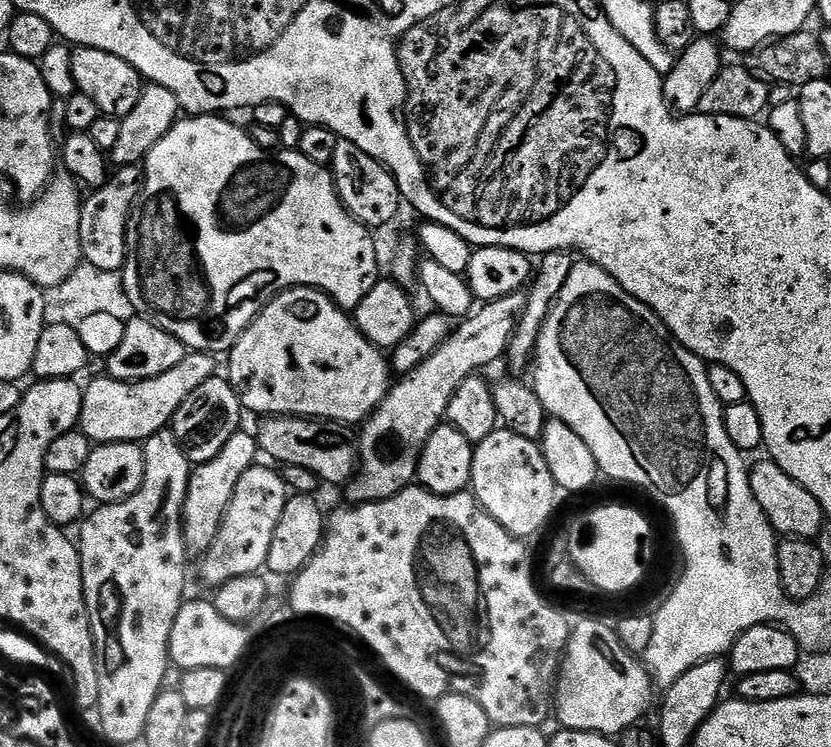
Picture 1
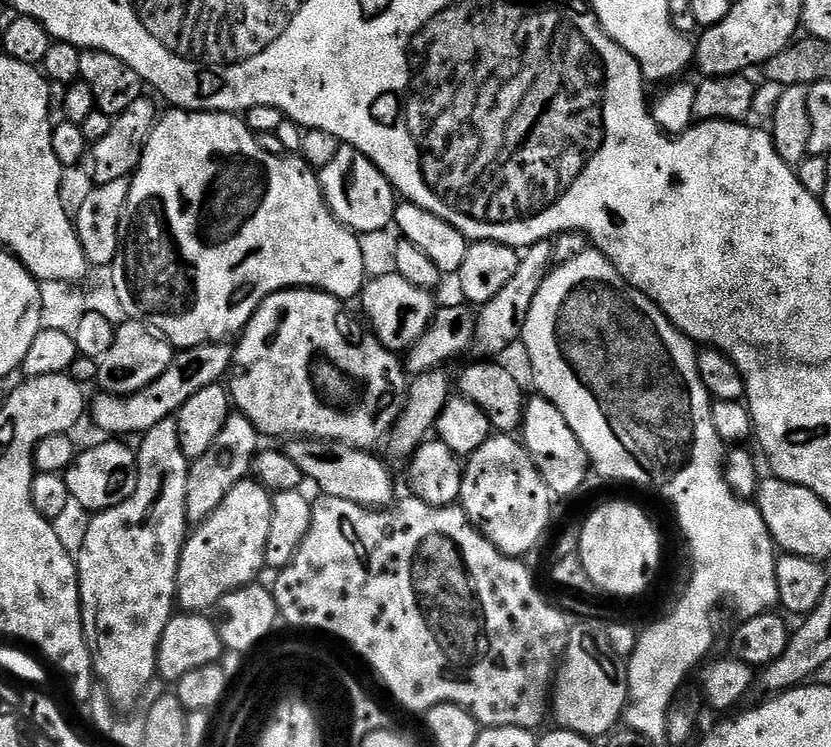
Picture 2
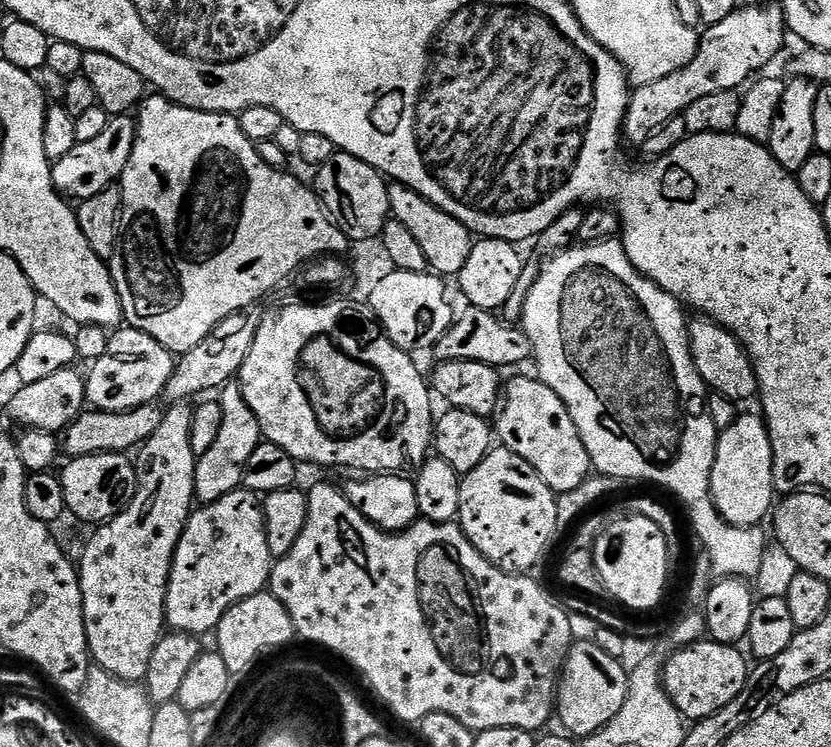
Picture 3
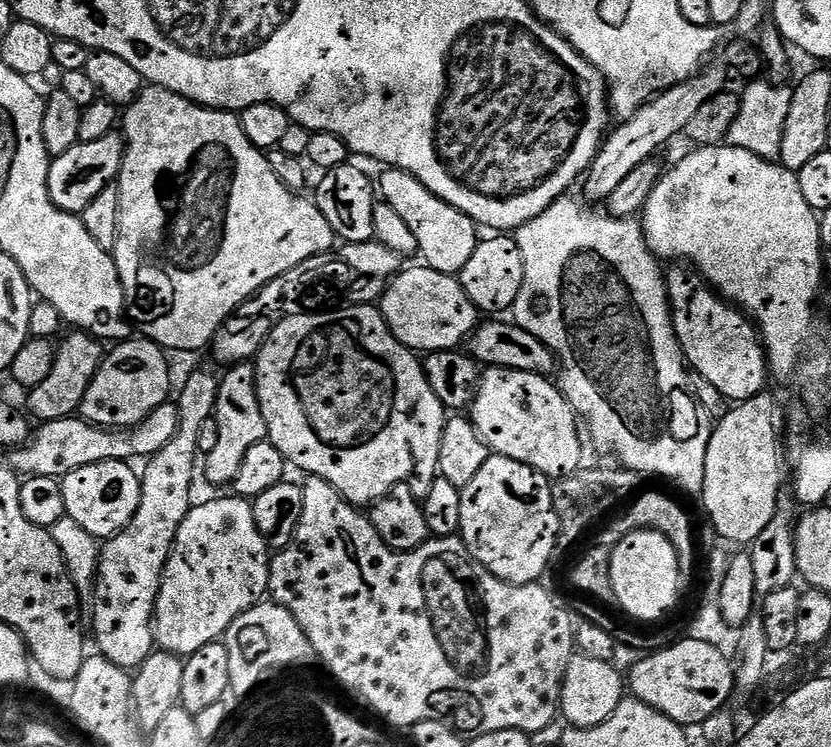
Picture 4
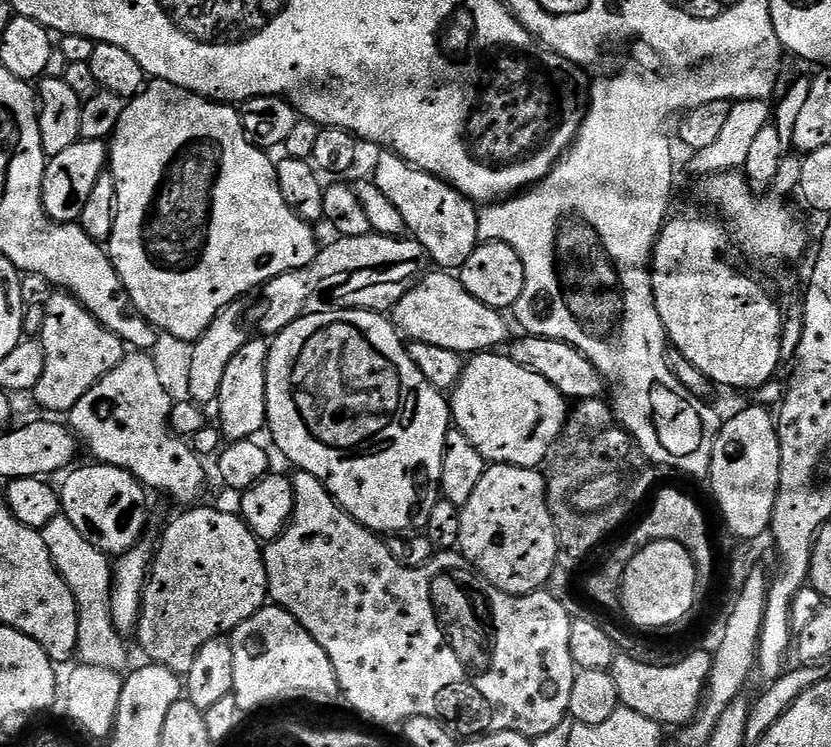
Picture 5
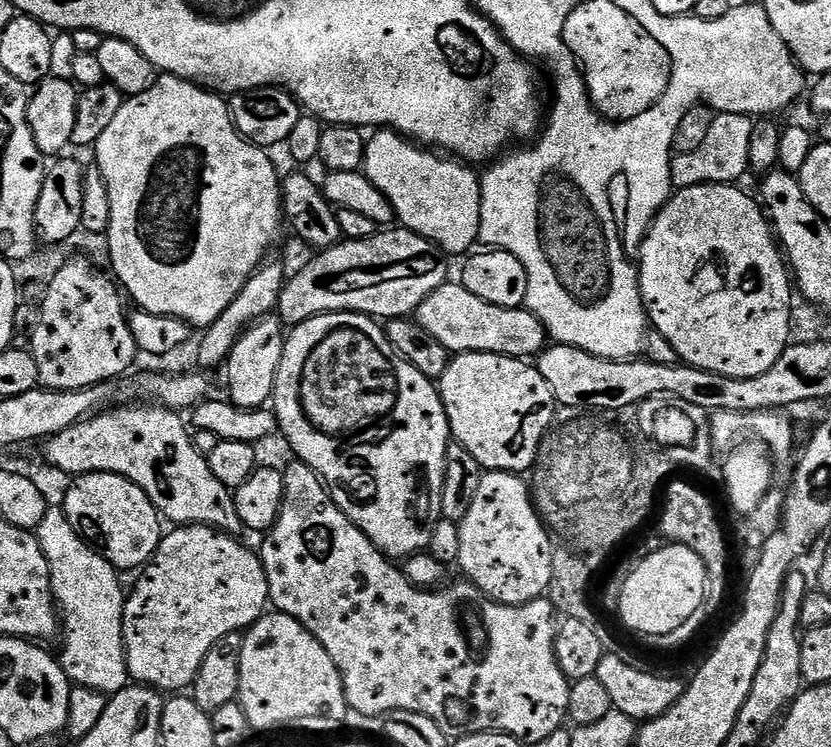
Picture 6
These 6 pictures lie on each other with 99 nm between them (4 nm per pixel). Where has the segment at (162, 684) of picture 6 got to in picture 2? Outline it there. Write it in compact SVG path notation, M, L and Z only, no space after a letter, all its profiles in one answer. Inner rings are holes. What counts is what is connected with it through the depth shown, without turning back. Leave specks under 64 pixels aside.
M249 478L238 482L238 486L222 498L222 506L185 539L176 579L176 598L185 613L207 613L207 608L215 609L226 594L261 579L260 571L266 568L264 559L266 538L270 534L272 497L273 493L257 480Z

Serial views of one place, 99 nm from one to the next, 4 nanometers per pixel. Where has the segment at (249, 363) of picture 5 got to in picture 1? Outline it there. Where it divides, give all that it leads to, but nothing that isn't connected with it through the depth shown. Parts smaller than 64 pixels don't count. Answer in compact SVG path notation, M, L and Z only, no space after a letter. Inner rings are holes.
M236 431L210 462L195 465L191 469L182 507L184 546L189 553L202 554L208 548L210 542L214 540L214 534L218 532L220 517L224 515L226 506L232 501L238 478L242 478L244 471L257 463L256 437L251 431L249 433L244 431Z

